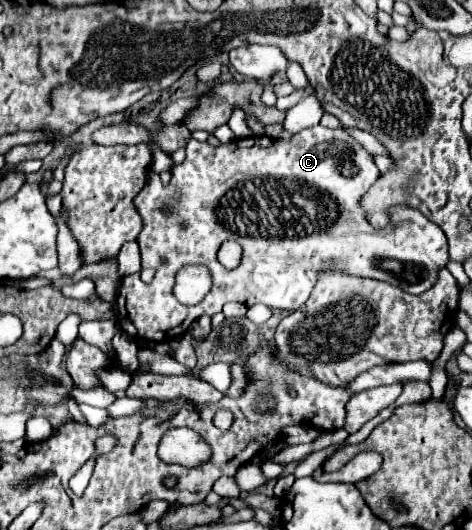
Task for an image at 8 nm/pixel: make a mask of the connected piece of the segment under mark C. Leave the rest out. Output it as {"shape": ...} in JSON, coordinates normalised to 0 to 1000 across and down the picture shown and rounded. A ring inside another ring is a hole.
{"shape":[[[661,238],[661,242],[648,242],[631,253],[623,253],[614,264],[581,264],[572,257],[525,257],[525,260],[500,260],[483,272],[470,272],[462,279],[449,279],[441,268],[419,268],[411,260],[403,260],[398,275],[394,275],[394,306],[390,309],[373,309],[369,321],[364,321],[364,343],[356,351],[343,351],[335,328],[318,325],[314,332],[314,343],[305,351],[305,358],[297,358],[297,366],[288,370],[288,392],[297,396],[297,408],[305,411],[305,434],[297,438],[292,445],[292,460],[297,460],[297,475],[301,475],[301,506],[322,506],[322,509],[335,509],[335,521],[326,517],[322,532],[309,536],[297,528],[297,517],[280,517],[280,521],[267,521],[258,525],[258,536],[254,536],[254,551],[250,551],[250,566],[246,566],[246,585],[250,585],[250,611],[254,619],[275,634],[275,638],[309,638],[318,645],[347,645],[347,642],[360,642],[360,638],[373,638],[390,626],[398,626],[403,611],[424,600],[428,592],[441,592],[441,596],[453,596],[458,589],[470,585],[470,577],[479,570],[508,570],[508,574],[542,574],[542,570],[555,570],[572,581],[593,581],[593,585],[631,585],[657,558],[661,551],[661,540],[669,536],[669,521],[674,521],[674,509],[682,506],[682,494],[691,491],[725,491],[725,506],[737,513],[737,517],[750,517],[750,521],[771,521],[771,525],[797,525],[797,528],[814,528],[814,532],[826,532],[843,543],[852,543],[856,551],[864,555],[894,555],[898,547],[915,543],[915,536],[924,532],[924,513],[928,506],[941,506],[945,494],[949,494],[949,453],[941,445],[941,438],[915,423],[890,396],[873,396],[864,389],[852,389],[847,385],[847,415],[826,415],[826,423],[809,434],[801,430],[788,430],[784,419],[771,411],[771,392],[763,389],[763,374],[780,362],[780,355],[797,343],[797,336],[805,332],[805,321],[797,317],[792,309],[792,294],[767,275],[758,272],[742,253],[733,253],[729,245],[699,245],[699,242],[686,242],[686,238]],[[343,389],[356,389],[356,392],[369,392],[369,404],[364,408],[347,408],[339,400]],[[475,453],[500,453],[513,468],[517,468],[517,483],[513,483],[513,498],[500,506],[500,509],[479,509],[462,491],[458,491],[458,475],[462,475],[462,464],[475,457]],[[394,498],[432,498],[445,506],[449,513],[449,525],[453,525],[453,540],[449,547],[441,551],[441,558],[415,574],[415,577],[386,577],[369,555],[364,555],[364,543],[369,543],[369,521],[373,513],[394,502]]]}

